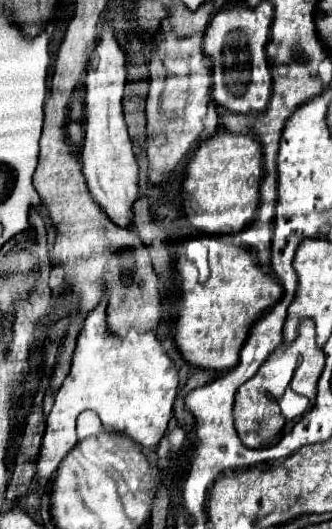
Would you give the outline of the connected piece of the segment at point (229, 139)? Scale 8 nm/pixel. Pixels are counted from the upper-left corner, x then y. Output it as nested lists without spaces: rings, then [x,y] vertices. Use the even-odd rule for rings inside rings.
[[[220,132],[200,144],[184,174],[184,192],[192,204],[188,218],[208,234],[242,232],[256,214],[262,178],[262,148],[252,134]]]

